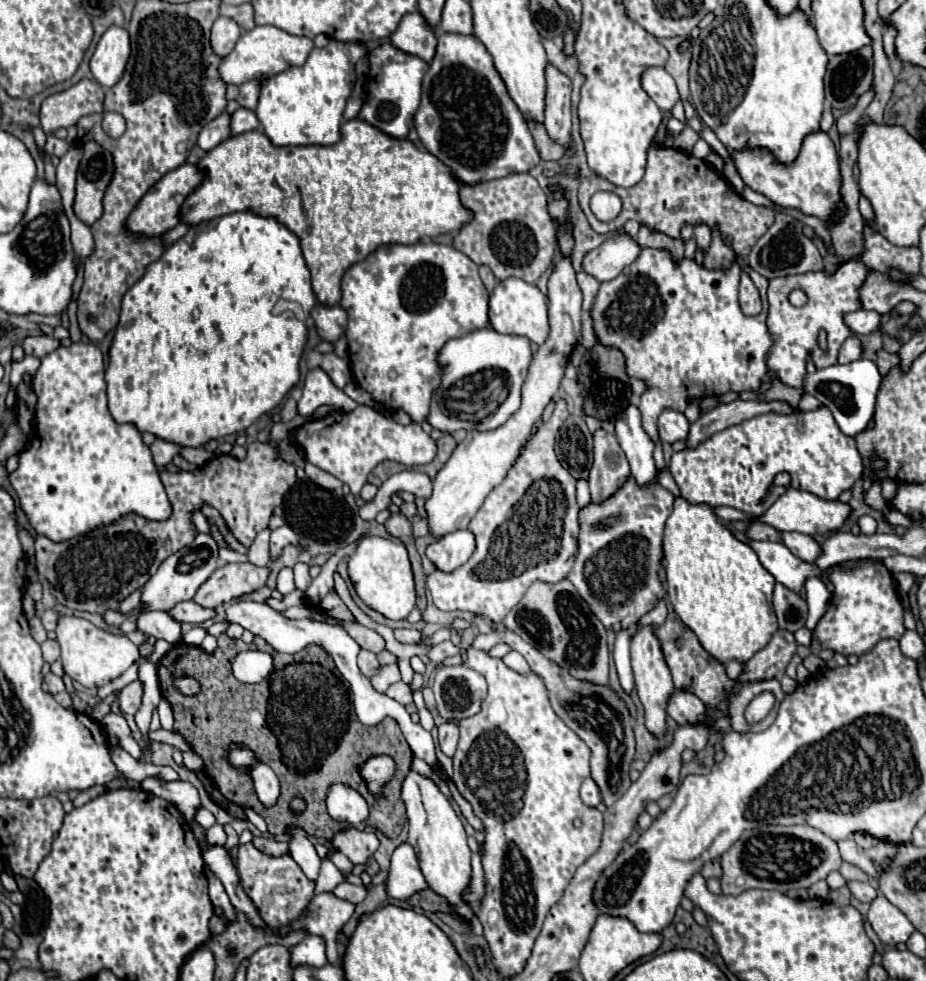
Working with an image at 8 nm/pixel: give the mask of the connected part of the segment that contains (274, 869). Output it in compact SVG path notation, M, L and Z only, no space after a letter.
M253 844L239 846L239 878L245 894L253 900L261 918L271 928L281 928L293 922L305 910L315 890L315 884L307 880L307 876L289 854L281 858L269 858L257 848L253 848Z

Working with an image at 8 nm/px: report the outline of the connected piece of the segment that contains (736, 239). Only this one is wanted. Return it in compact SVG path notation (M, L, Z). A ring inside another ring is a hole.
M651 148L647 156L647 172L643 180L637 182L635 186L619 188L613 186L609 180L591 174L589 178L581 180L577 198L591 228L597 234L619 232L629 218L637 220L641 226L649 226L651 230L661 230L661 234L669 234L669 238L679 238L683 226L687 224L691 226L707 224L709 228L717 228L721 232L723 242L733 248L739 260L745 260L749 256L749 250L769 230L775 216L771 208L755 206L743 200L721 174L717 174L713 168L707 166L707 162L697 160L689 152L681 152L675 148ZM599 190L615 192L623 200L623 210L613 222L599 222L589 210L589 198Z

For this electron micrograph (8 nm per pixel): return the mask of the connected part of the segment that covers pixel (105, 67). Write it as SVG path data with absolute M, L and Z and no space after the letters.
M111 26L99 40L91 56L91 72L101 86L115 86L125 72L125 28Z

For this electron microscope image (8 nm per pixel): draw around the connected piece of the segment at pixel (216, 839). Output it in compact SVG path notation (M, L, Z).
M215 824L213 828L209 828L209 830L207 830L207 840L209 840L211 844L225 844L227 834L225 834L223 826L221 826L221 824Z

